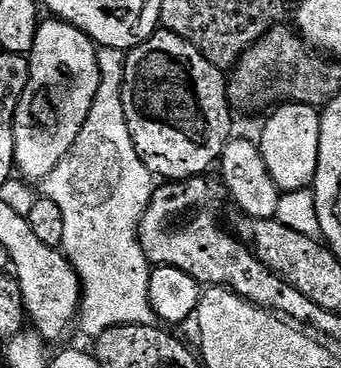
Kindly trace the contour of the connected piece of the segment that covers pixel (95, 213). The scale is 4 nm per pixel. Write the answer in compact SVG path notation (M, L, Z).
M98 49L97 63L101 79L91 112L79 136L75 136L75 144L71 144L67 156L63 156L63 160L59 160L59 164L55 164L52 172L43 179L44 197L55 200L55 204L59 204L59 209L63 211L60 249L81 281L79 327L89 340L97 339L100 334L116 326L155 326L159 322L149 299L151 263L137 239L141 217L155 189L155 175L143 164L127 128L127 112L123 112L125 56L126 51L123 50Z

